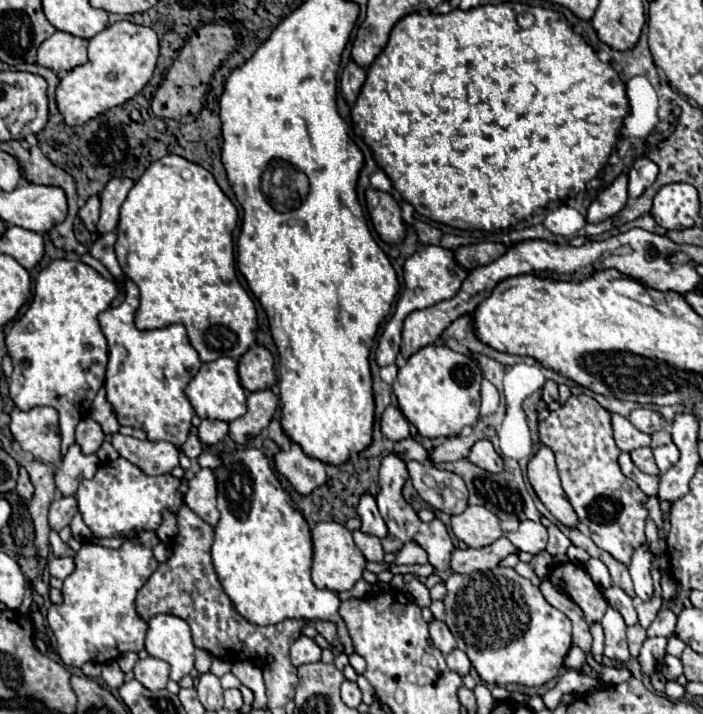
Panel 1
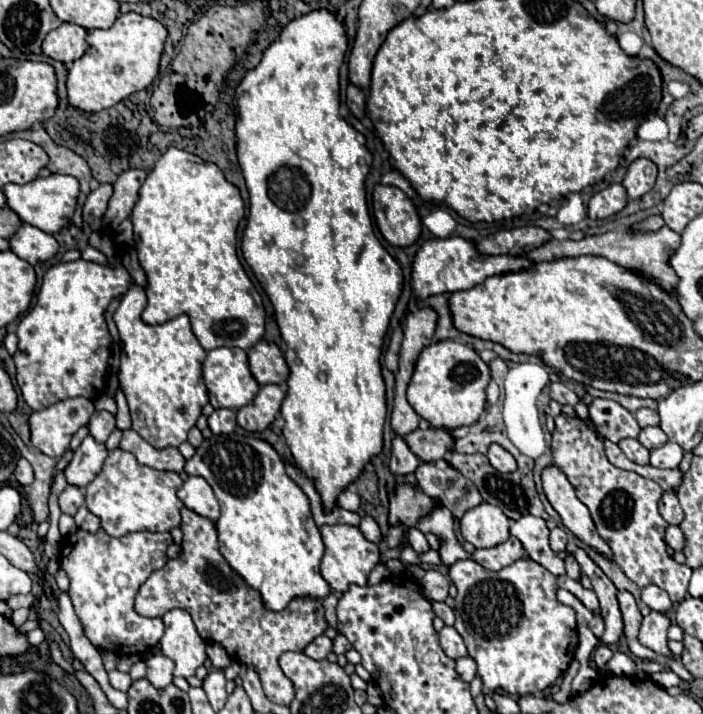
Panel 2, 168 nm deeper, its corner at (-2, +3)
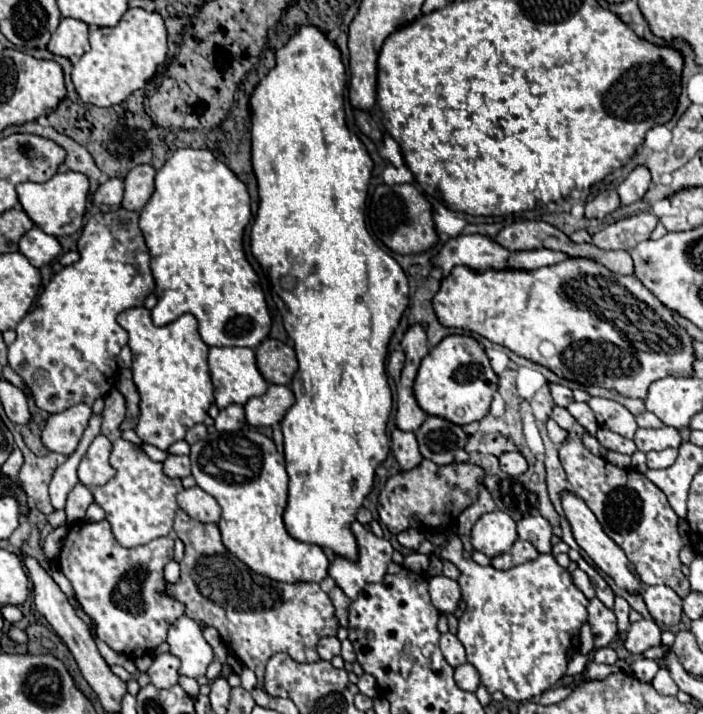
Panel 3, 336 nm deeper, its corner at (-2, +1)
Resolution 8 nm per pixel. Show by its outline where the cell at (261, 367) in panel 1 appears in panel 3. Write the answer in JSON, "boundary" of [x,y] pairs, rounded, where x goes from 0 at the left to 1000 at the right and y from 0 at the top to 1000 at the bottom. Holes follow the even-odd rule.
{"boundary":[[[377,475],[363,486],[366,514],[380,536],[411,539],[420,520],[422,503],[420,492],[394,475]]]}

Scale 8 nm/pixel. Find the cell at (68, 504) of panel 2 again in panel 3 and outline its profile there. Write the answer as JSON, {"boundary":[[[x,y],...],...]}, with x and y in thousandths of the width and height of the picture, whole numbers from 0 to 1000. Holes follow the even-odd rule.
{"boundary":[[[110,676],[110,679],[101,685],[101,690],[98,690],[98,696],[95,696],[95,710],[92,710],[98,735],[104,735],[104,732],[115,732],[115,730],[121,727],[121,716],[124,716],[124,710],[127,710],[129,704],[132,704],[132,693],[129,693],[129,688],[127,688],[121,679]]]}

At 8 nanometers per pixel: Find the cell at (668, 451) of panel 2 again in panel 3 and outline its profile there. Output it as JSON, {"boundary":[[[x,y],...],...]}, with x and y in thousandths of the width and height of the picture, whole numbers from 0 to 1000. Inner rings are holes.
{"boundary":[[[943,629],[943,632],[923,632],[920,634],[920,651],[923,657],[946,657],[954,654],[963,643],[966,629]]]}

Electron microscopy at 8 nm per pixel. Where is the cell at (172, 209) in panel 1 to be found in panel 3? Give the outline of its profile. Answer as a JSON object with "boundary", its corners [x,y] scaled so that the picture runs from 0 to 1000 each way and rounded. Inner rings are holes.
{"boundary":[[[252,209],[235,225],[235,231],[220,245],[220,268],[218,268],[215,279],[209,282],[209,287],[198,298],[198,318],[201,318],[201,326],[206,332],[212,357],[215,357],[215,382],[218,382],[218,391],[220,391],[223,427],[215,436],[215,447],[218,447],[220,455],[238,455],[238,452],[249,450],[252,444],[257,444],[266,436],[266,438],[277,441],[277,447],[283,450],[283,469],[297,486],[331,486],[331,483],[337,483],[337,486],[357,486],[360,489],[383,469],[385,444],[383,444],[383,436],[380,436],[380,427],[377,427],[377,416],[374,416],[374,408],[368,402],[363,380],[360,380],[360,374],[354,371],[354,366],[349,363],[349,354],[346,354],[346,321],[354,312],[354,307],[357,307],[357,279],[354,279],[354,270],[351,270],[349,259],[334,248],[334,242],[320,228],[309,225],[300,217],[300,211],[292,211],[292,209]]]}

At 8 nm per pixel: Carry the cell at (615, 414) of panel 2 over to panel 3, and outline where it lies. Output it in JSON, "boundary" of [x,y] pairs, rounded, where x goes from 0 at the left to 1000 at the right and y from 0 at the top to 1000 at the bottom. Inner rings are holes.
{"boundary":[[[841,556],[838,570],[844,573],[852,598],[881,606],[892,615],[900,615],[900,609],[906,604],[906,592],[903,592],[903,584],[883,564],[869,562],[869,559]]]}

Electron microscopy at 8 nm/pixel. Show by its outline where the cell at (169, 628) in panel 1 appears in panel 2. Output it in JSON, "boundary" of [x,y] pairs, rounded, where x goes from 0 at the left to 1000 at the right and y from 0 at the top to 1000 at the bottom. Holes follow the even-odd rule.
{"boundary":[[[246,853],[232,861],[235,889],[229,912],[249,926],[249,945],[272,948],[292,929],[292,898],[283,892],[275,867],[260,853]]]}

